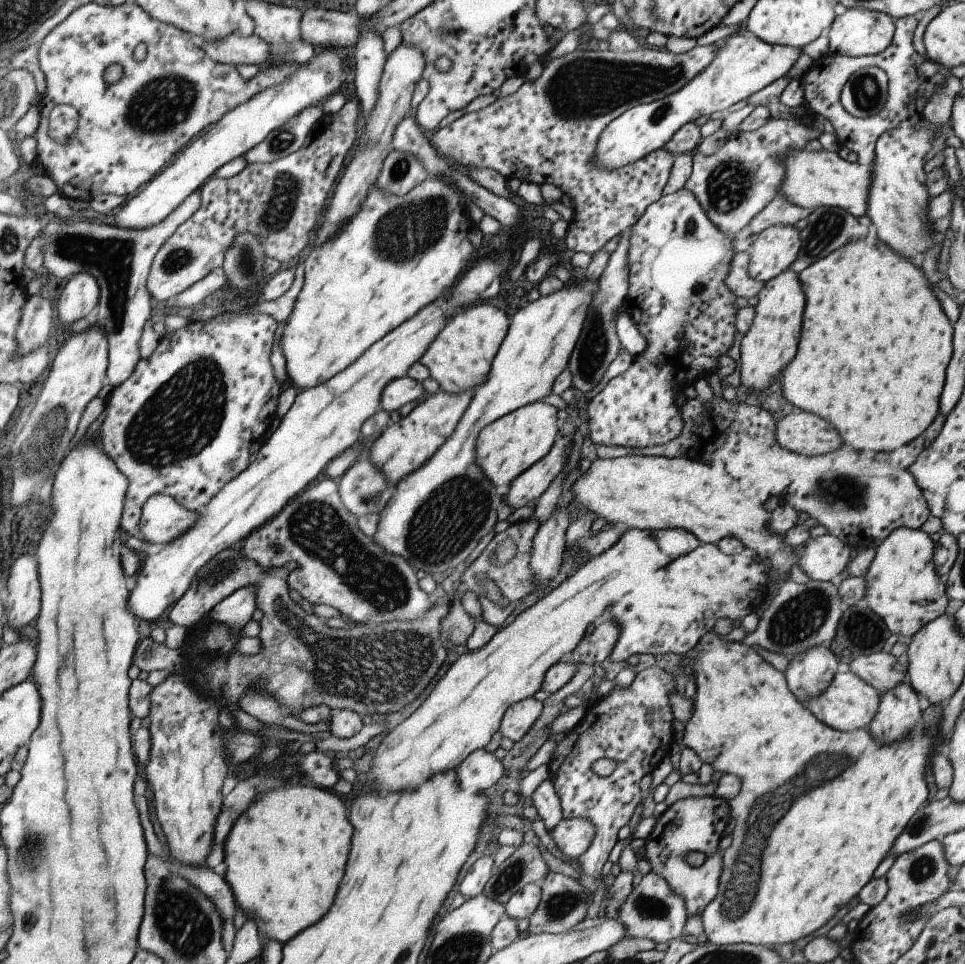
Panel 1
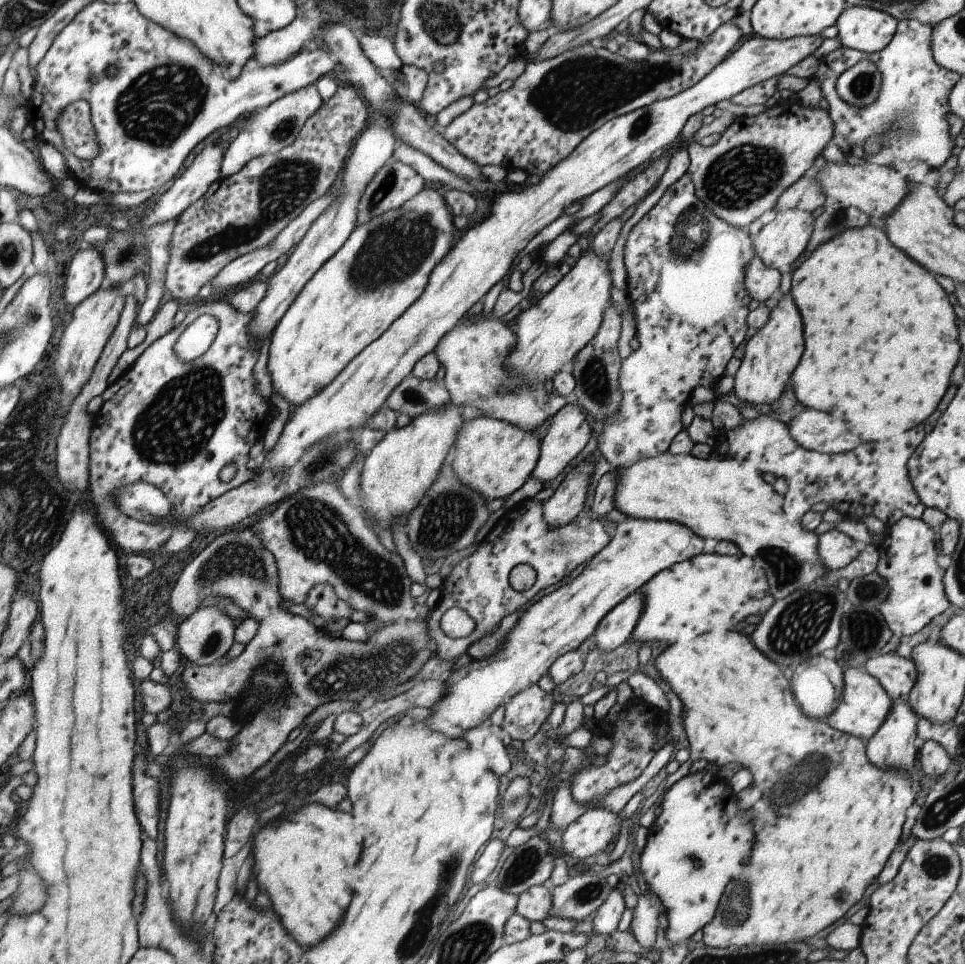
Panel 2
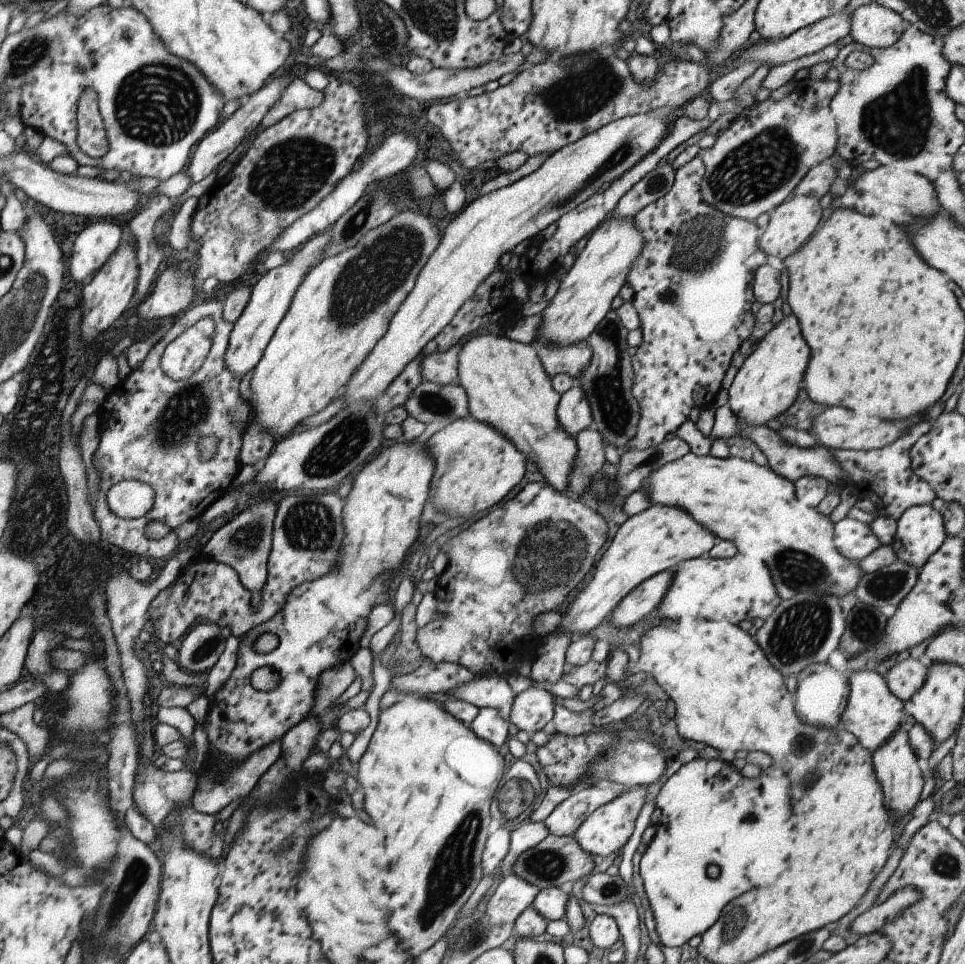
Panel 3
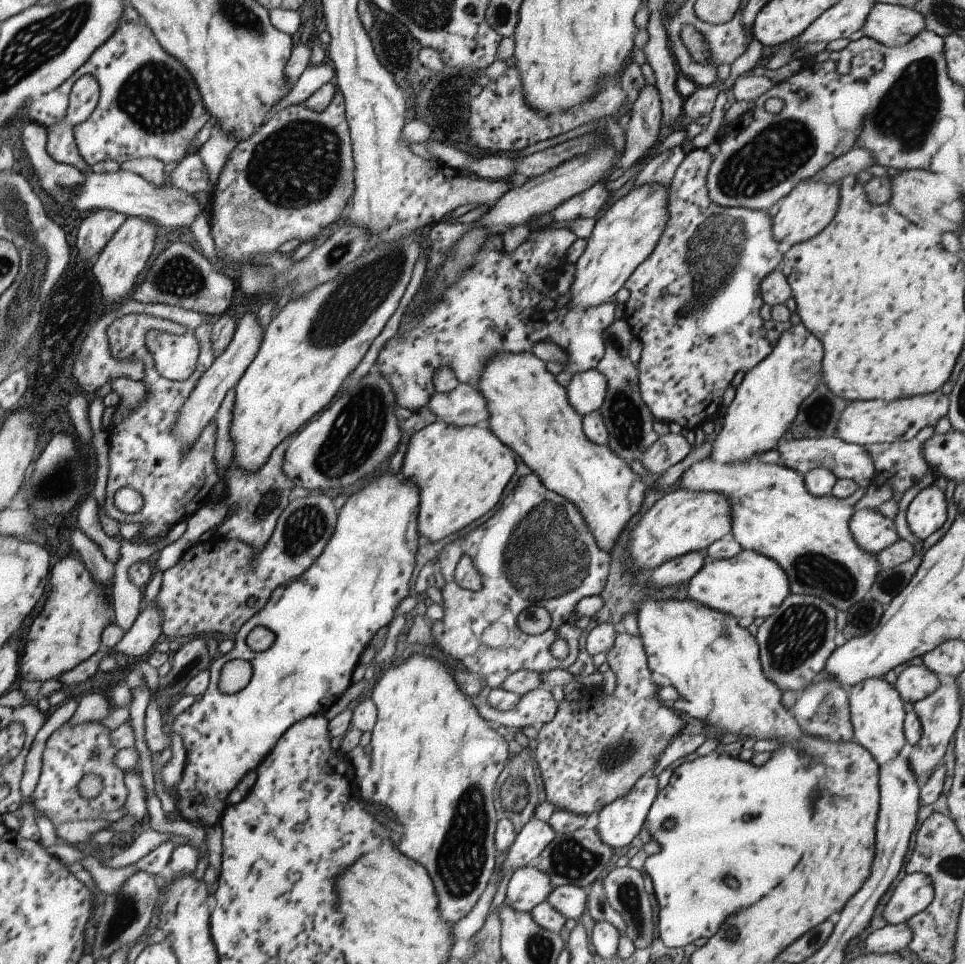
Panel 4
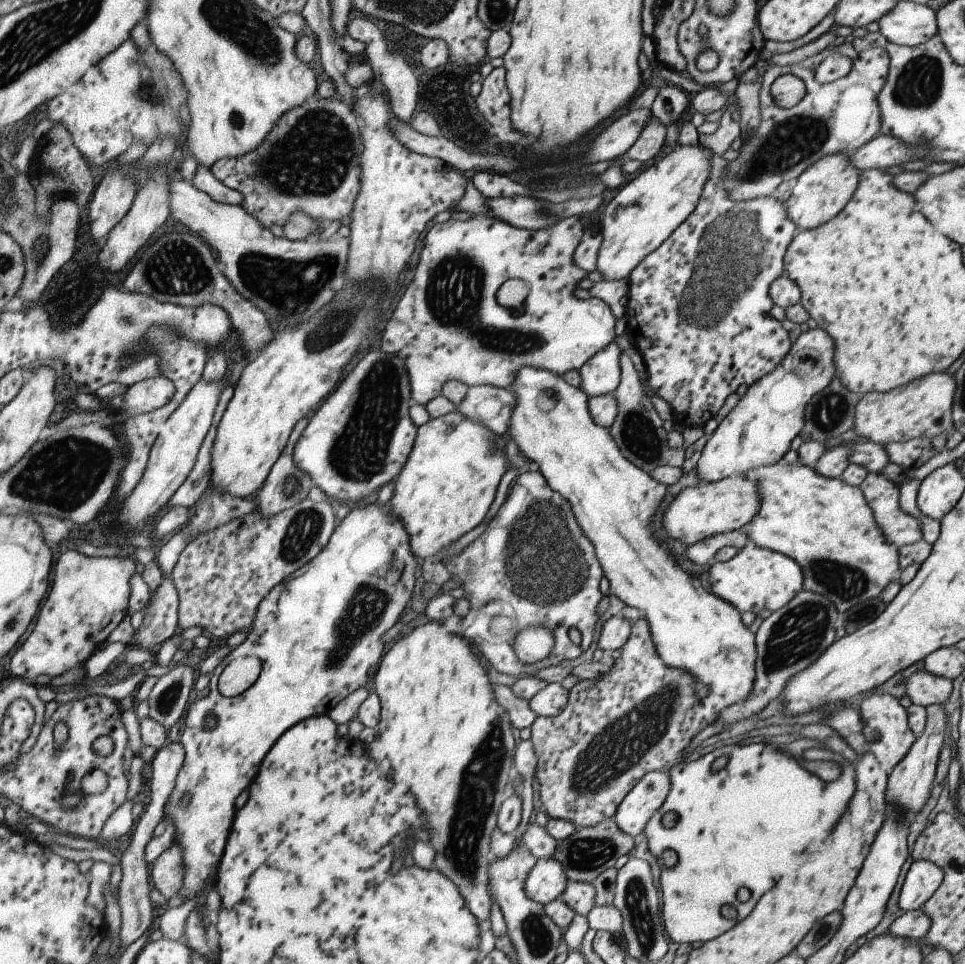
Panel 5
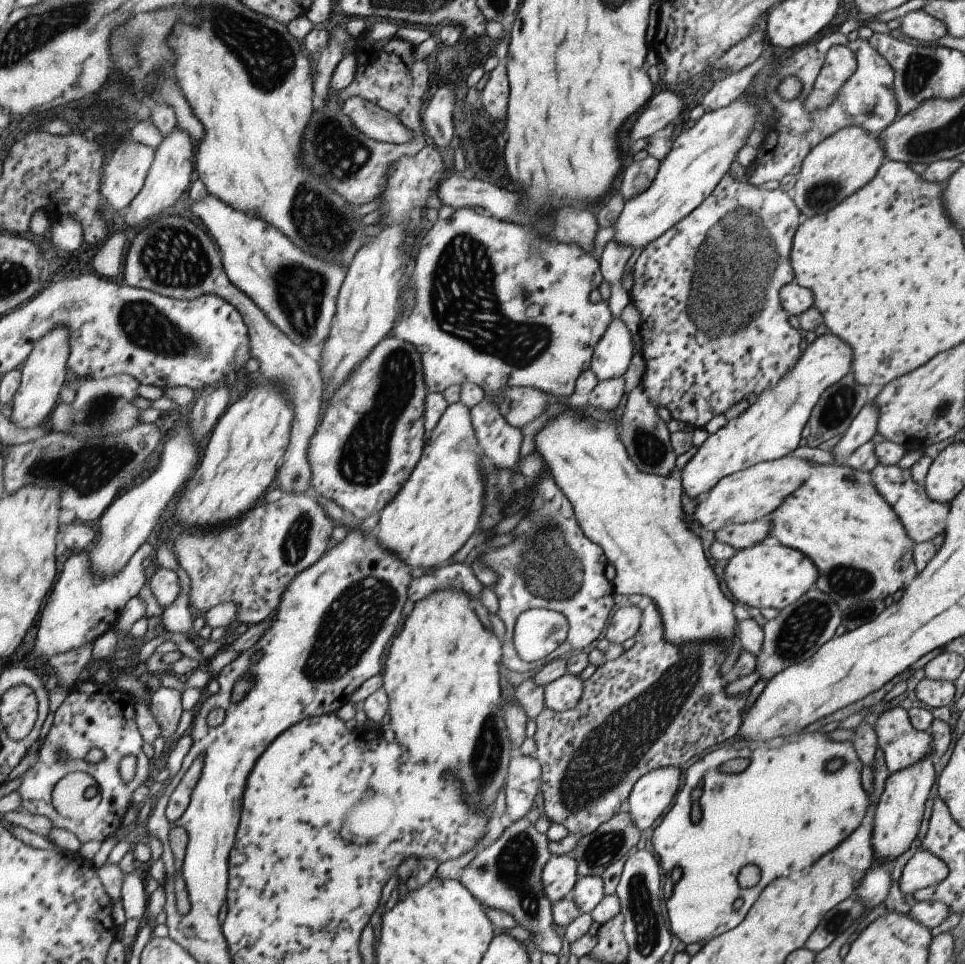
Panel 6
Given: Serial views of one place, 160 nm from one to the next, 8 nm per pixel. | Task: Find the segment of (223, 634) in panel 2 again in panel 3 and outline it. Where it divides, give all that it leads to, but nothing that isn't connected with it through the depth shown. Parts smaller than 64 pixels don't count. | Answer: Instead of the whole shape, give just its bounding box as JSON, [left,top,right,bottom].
[176,623,225,674]

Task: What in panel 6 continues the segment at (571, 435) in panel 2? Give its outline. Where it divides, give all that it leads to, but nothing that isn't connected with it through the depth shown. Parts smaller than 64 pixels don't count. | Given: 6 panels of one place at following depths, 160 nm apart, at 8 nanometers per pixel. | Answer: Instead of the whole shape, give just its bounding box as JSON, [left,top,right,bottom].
[590,316,633,380]

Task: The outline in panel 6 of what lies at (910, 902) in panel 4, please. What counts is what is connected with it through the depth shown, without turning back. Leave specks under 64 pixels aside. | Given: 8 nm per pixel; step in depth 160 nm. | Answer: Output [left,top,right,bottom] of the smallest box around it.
[899,850,948,894]

